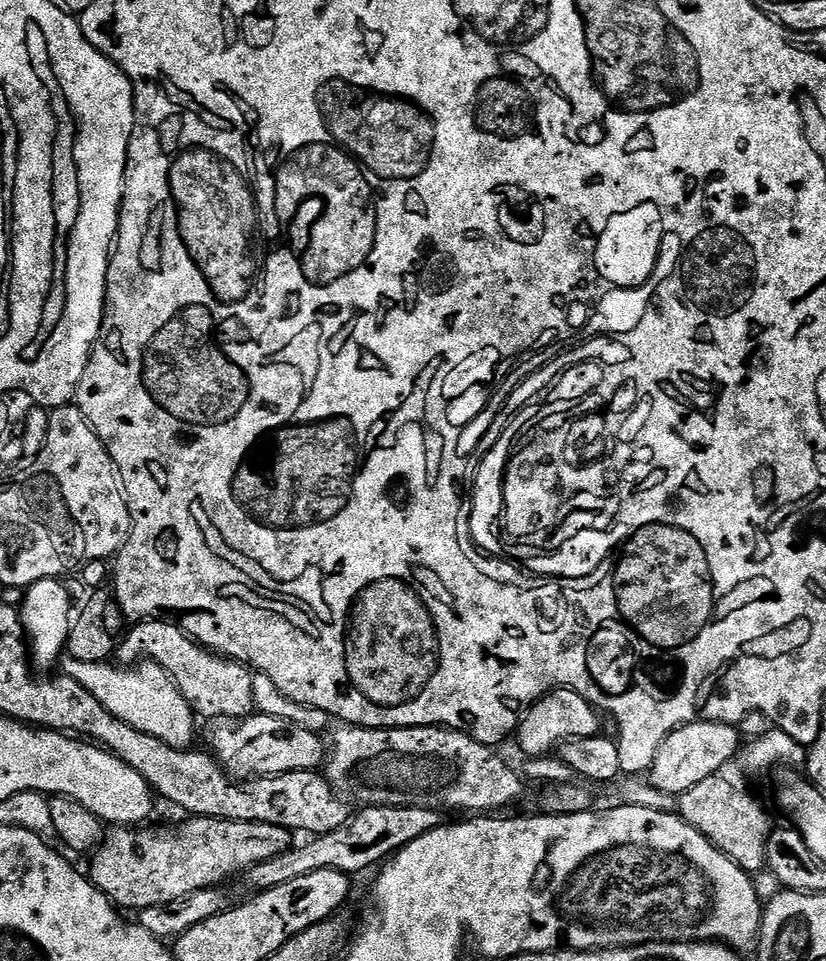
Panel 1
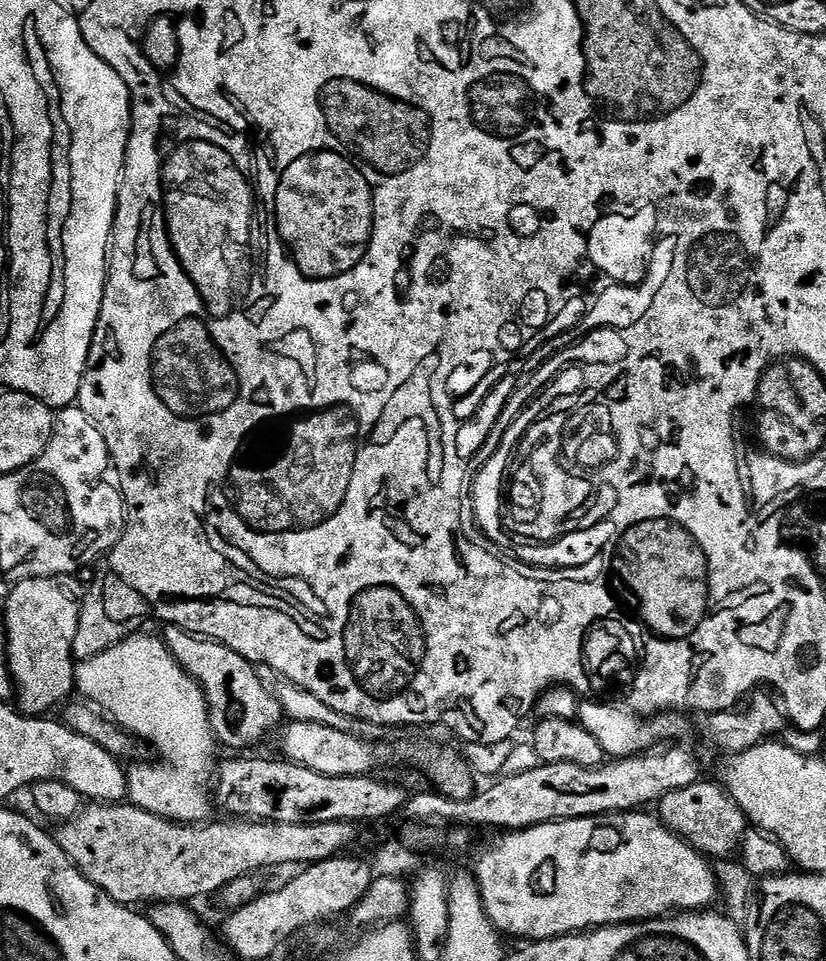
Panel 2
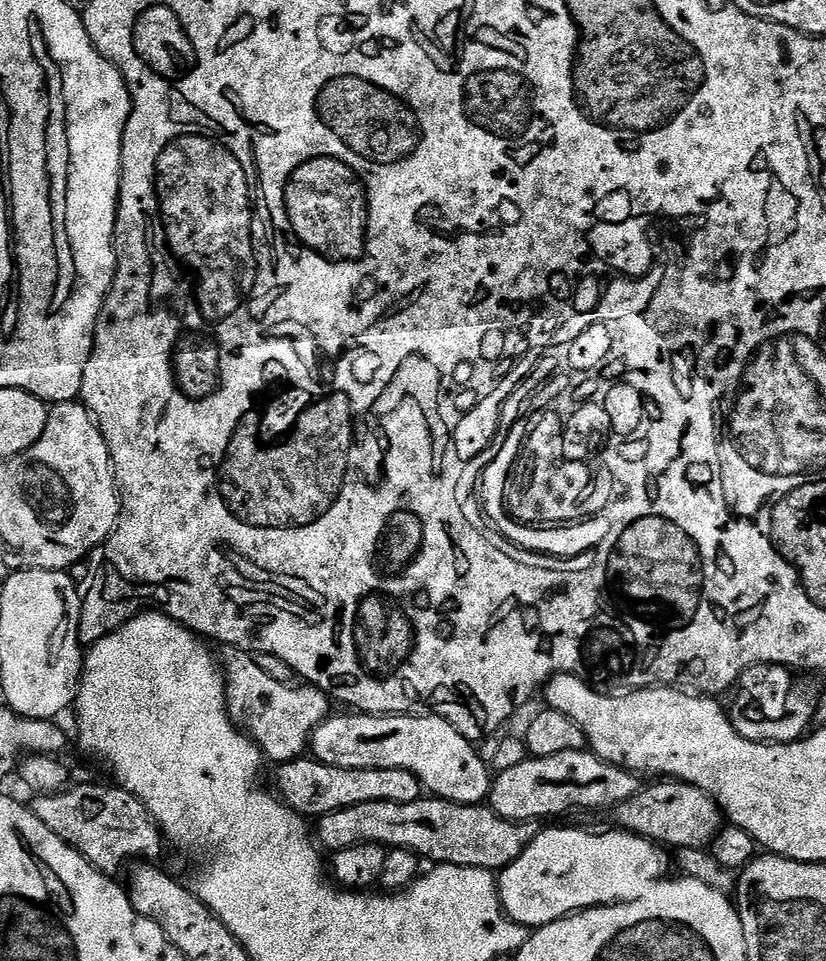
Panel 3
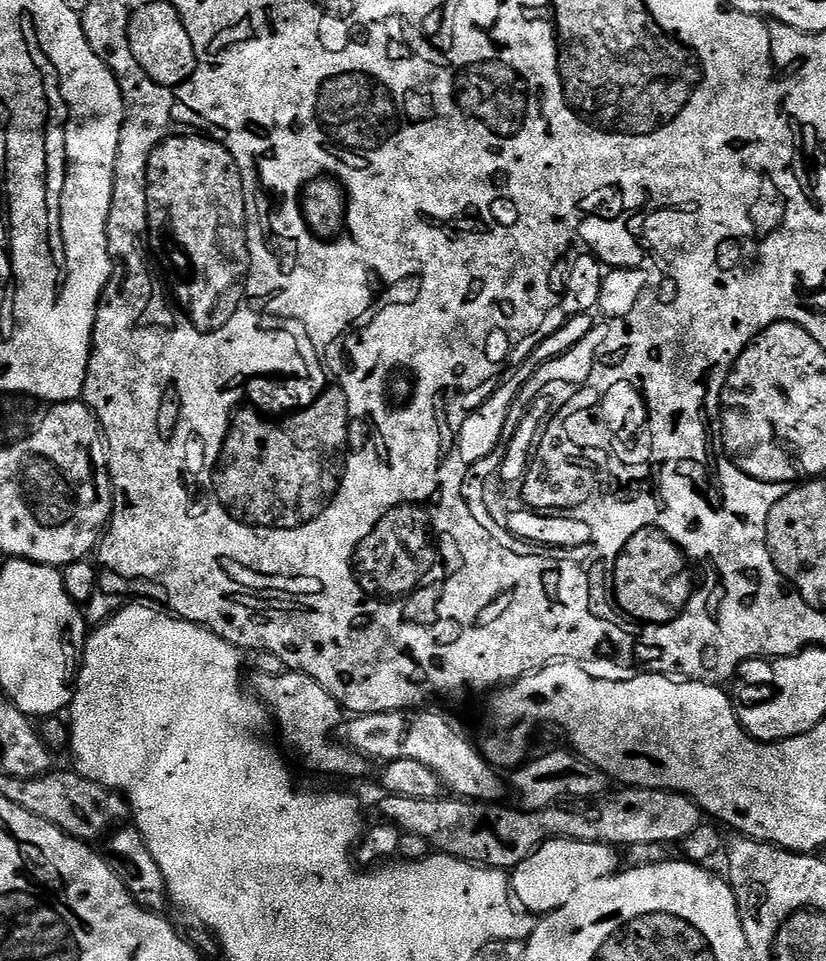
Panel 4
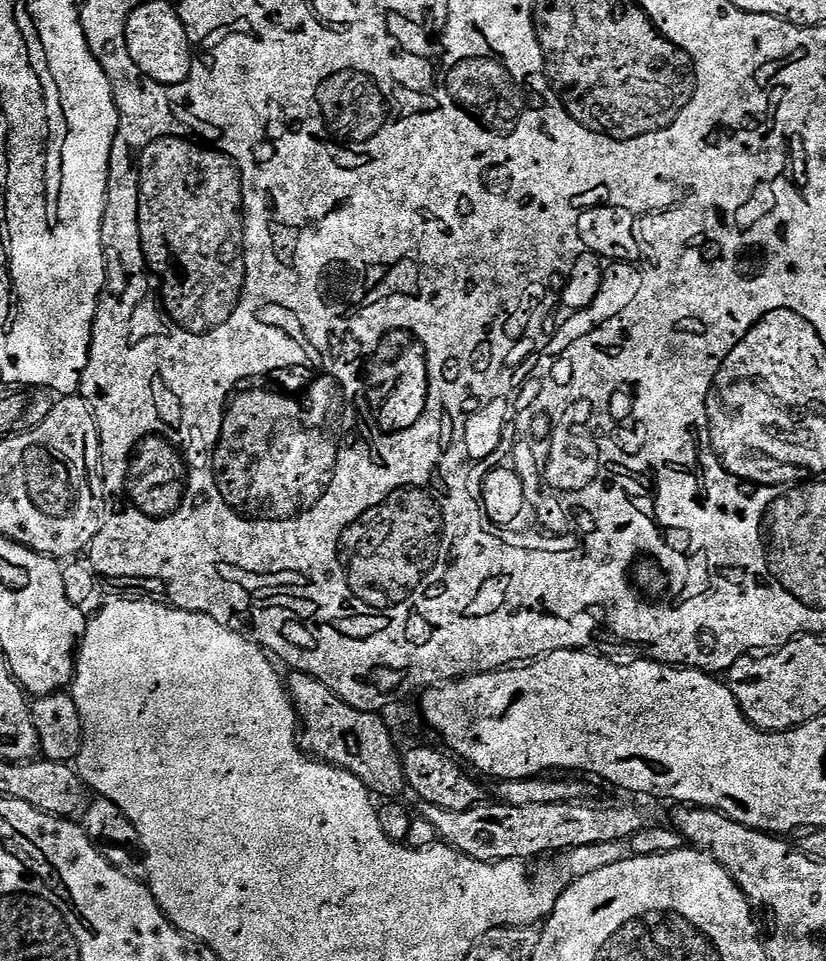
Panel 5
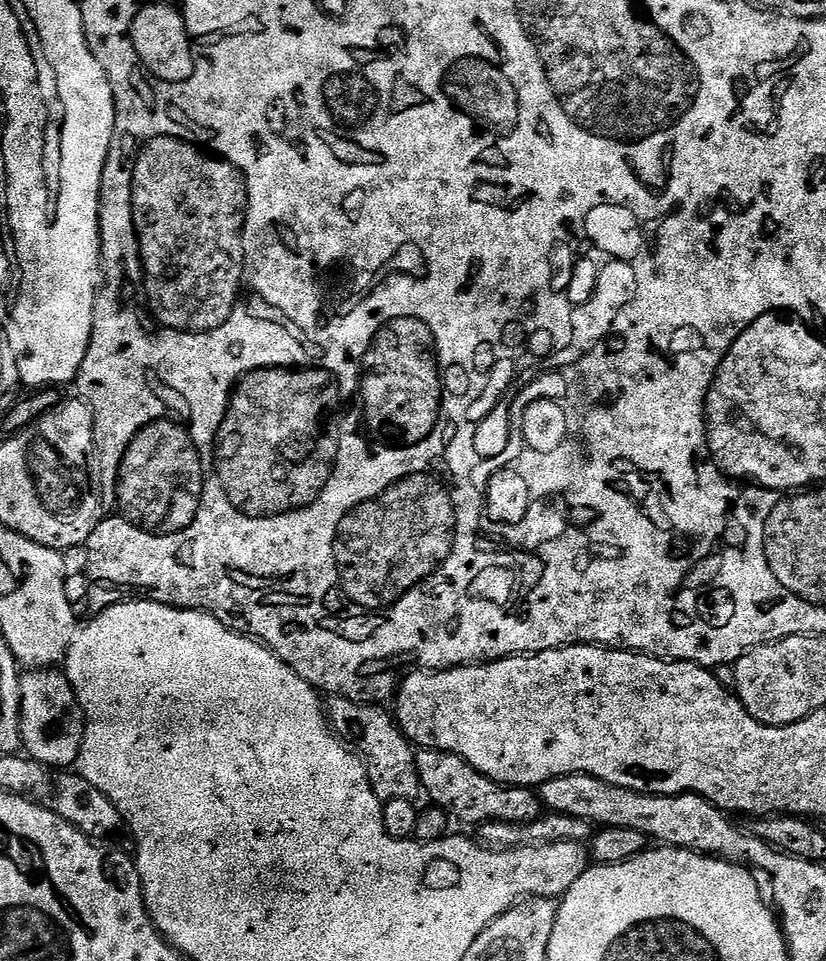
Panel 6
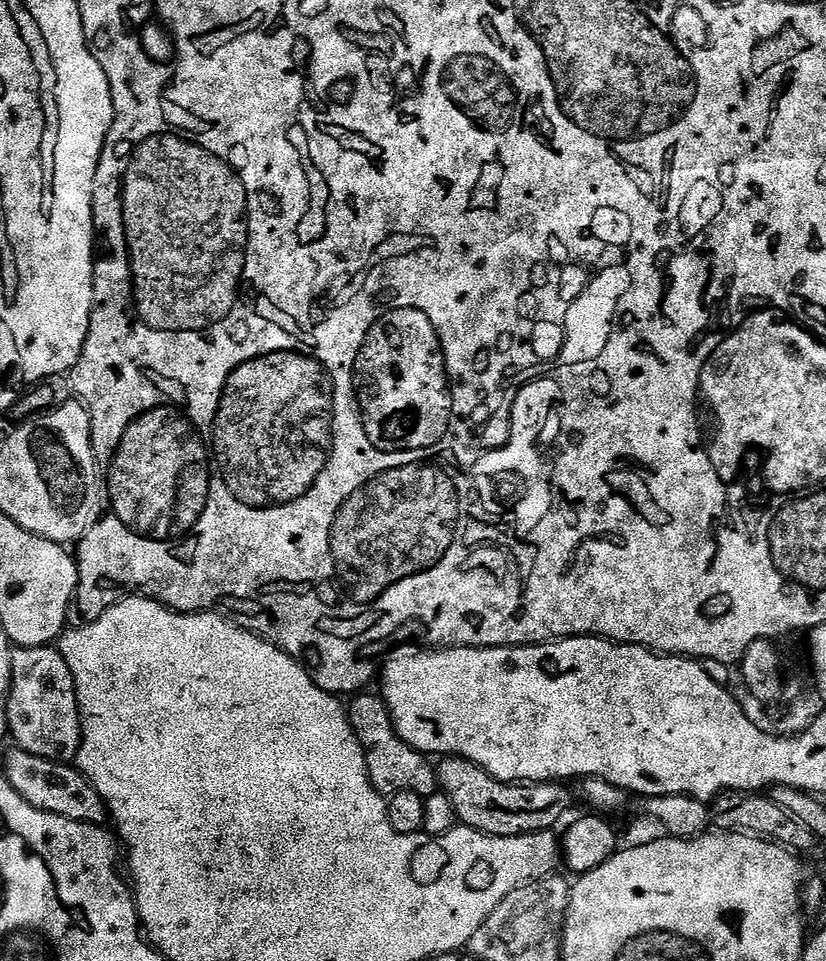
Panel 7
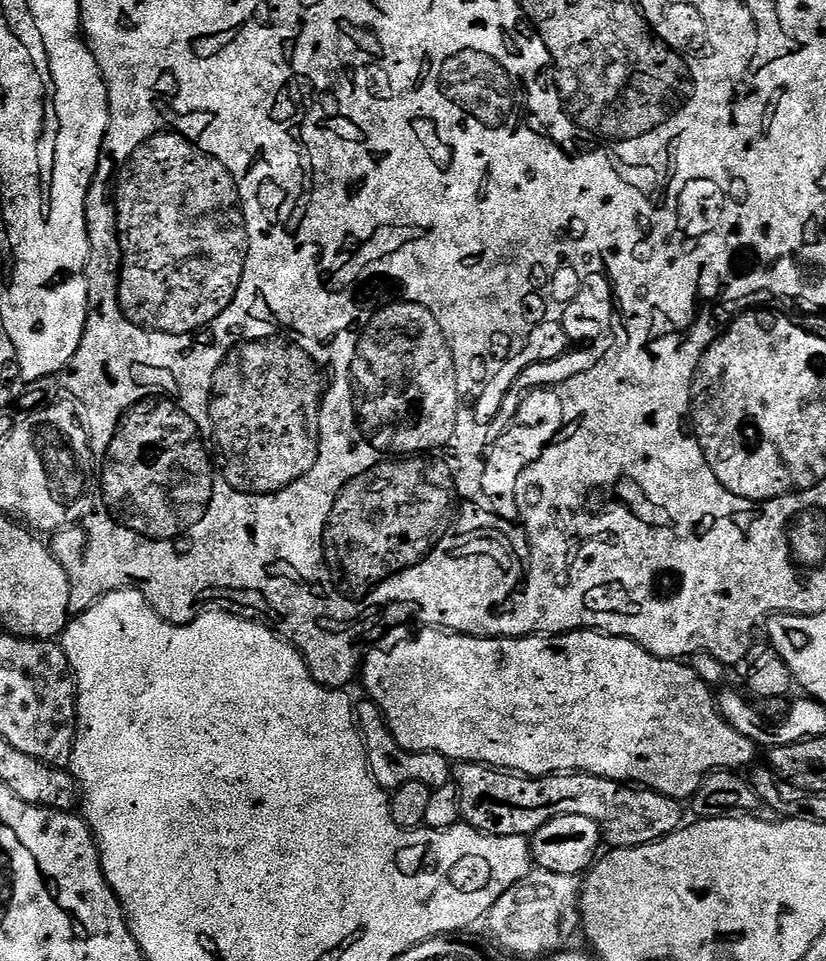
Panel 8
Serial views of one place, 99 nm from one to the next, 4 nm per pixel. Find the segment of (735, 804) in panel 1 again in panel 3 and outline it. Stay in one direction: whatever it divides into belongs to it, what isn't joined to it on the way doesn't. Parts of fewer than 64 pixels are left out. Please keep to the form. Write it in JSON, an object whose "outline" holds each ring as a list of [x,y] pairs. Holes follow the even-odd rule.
{"outline":[[[671,778],[641,787],[626,802],[616,805],[614,815],[621,829],[635,836],[645,836],[657,846],[669,844],[672,850],[682,848],[707,849],[722,827],[722,813],[710,794],[698,786]]]}

